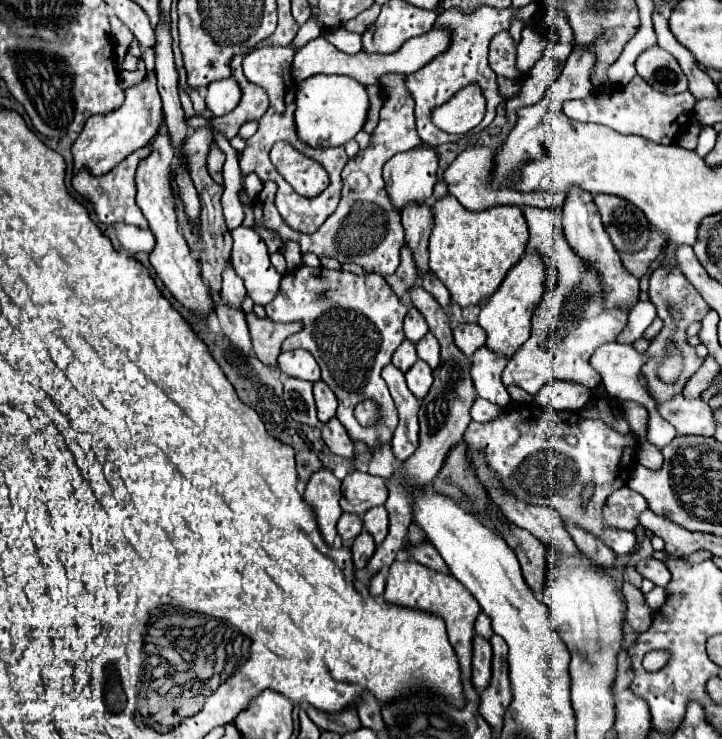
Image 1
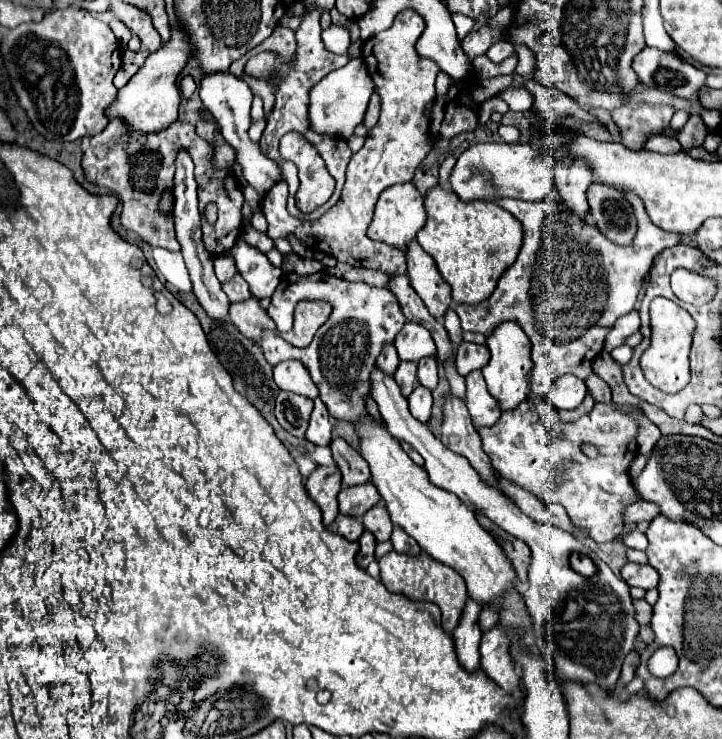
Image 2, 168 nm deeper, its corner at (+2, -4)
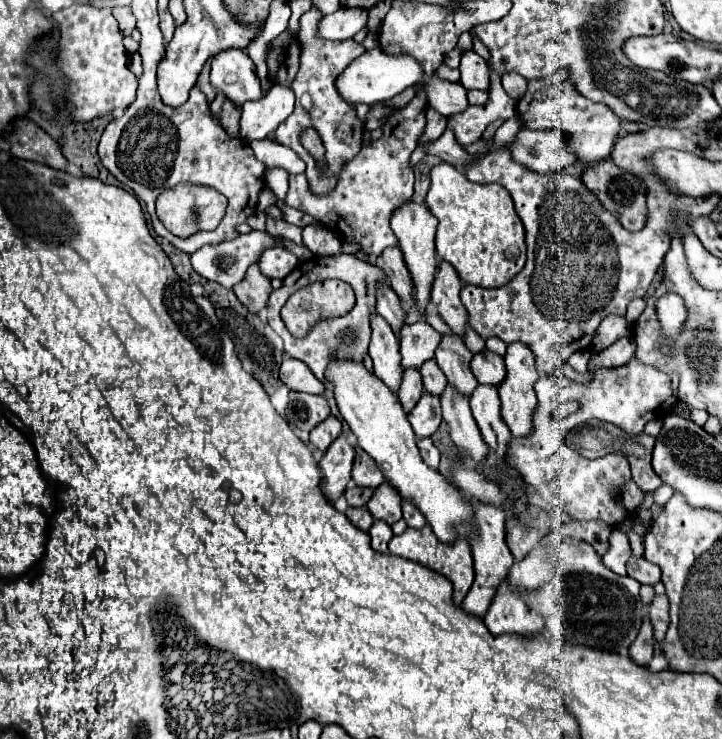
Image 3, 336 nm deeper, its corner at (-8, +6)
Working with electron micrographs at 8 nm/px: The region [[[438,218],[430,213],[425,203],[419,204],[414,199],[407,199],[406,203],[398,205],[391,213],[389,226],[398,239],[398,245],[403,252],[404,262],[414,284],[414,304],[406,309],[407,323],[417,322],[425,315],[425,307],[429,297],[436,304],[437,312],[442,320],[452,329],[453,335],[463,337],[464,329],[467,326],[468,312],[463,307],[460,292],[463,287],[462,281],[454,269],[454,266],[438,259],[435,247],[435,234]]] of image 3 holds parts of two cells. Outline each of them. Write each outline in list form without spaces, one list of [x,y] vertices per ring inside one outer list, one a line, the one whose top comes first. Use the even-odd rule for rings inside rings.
[[[407,199],[406,203],[398,205],[391,213],[389,226],[398,239],[398,245],[403,252],[404,262],[414,284],[414,304],[406,309],[407,323],[417,322],[425,315],[425,307],[429,297],[431,297],[431,287],[437,269],[437,252],[435,247],[435,234],[438,218],[430,213],[430,209],[425,203],[419,204],[414,199]]]
[[[438,259],[437,269],[431,287],[431,300],[436,304],[437,312],[442,320],[452,329],[453,335],[463,337],[467,326],[468,312],[460,298],[463,283],[454,266]]]

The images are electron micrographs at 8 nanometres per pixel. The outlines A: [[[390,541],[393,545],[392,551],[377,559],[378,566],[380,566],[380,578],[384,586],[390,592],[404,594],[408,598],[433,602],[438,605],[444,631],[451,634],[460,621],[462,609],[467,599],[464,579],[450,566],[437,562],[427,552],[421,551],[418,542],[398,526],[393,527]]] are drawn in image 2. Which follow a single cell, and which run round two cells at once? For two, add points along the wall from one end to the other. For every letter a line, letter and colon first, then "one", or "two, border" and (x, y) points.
A: two, border (393, 549), (410, 554), (421, 553)

